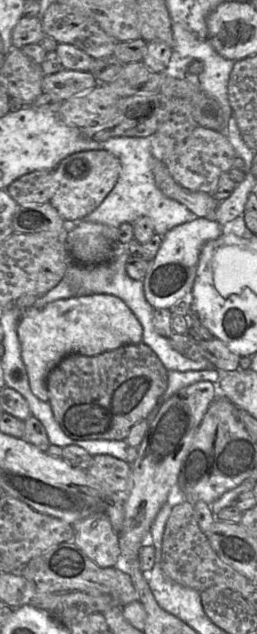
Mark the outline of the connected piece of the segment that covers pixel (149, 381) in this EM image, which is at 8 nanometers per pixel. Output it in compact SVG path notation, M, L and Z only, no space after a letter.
M145 343L124 345L95 356L70 354L47 376L49 404L63 432L77 440L124 440L136 423L147 418L168 386L168 370Z

